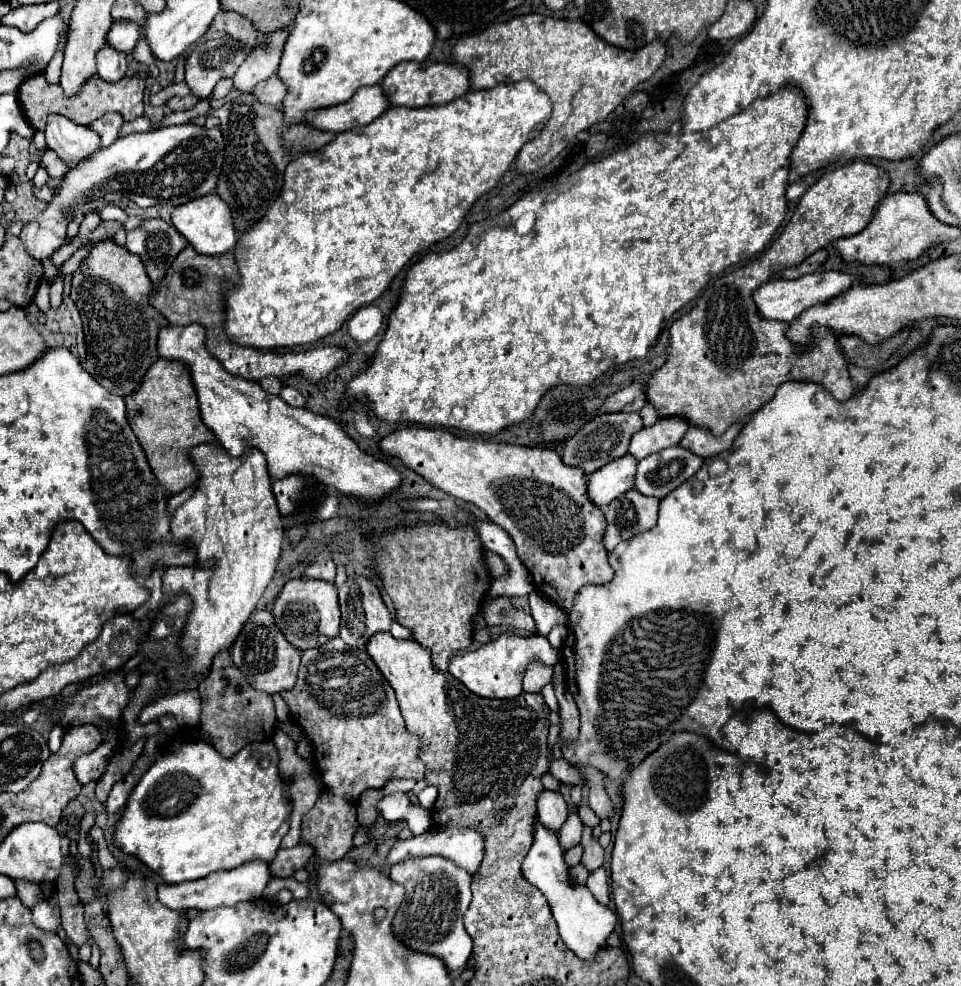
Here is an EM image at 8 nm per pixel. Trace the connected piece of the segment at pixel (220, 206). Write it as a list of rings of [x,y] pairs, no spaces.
[[[217,193],[203,195],[199,199],[191,199],[191,201],[183,203],[183,207],[175,207],[175,211],[171,213],[171,221],[173,221],[173,227],[187,239],[187,243],[191,247],[195,247],[195,251],[199,251],[201,255],[223,255],[227,251],[231,251],[237,243],[237,233],[233,227],[231,211],[229,211],[227,203],[223,203],[223,199],[219,199]]]

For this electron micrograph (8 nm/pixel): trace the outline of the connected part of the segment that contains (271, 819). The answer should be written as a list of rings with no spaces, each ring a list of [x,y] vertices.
[[[271,741],[249,743],[229,759],[221,757],[207,743],[187,743],[181,751],[157,757],[141,777],[117,821],[115,847],[125,855],[137,857],[167,883],[201,879],[213,871],[235,869],[255,859],[271,861],[289,831],[291,801],[287,789],[287,783],[279,777],[277,751]]]

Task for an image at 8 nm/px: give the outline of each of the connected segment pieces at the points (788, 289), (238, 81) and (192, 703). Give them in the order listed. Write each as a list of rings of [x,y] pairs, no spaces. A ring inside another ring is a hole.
[[[819,271],[819,273],[803,275],[799,279],[771,279],[771,281],[763,283],[759,289],[755,289],[753,301],[757,305],[759,315],[763,315],[765,319],[777,319],[777,321],[791,323],[801,311],[809,309],[815,303],[825,303],[825,301],[841,295],[857,281],[859,281],[859,277],[839,273],[839,271]]]
[[[289,29],[273,31],[273,33],[259,35],[259,48],[253,51],[235,72],[235,89],[250,93],[257,83],[269,79],[279,65],[279,55],[285,43]]]
[[[197,689],[193,691],[179,691],[173,695],[167,695],[159,699],[157,703],[145,706],[139,717],[138,722],[147,724],[161,715],[175,715],[179,725],[197,725],[199,715],[201,715],[201,695]]]

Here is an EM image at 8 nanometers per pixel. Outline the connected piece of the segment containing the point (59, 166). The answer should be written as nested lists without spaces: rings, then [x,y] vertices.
[[[51,149],[45,151],[45,155],[41,157],[41,165],[49,171],[49,177],[57,177],[57,179],[65,177],[65,173],[69,171],[67,163],[63,163],[59,159],[59,155],[55,155],[55,151],[51,151]]]

